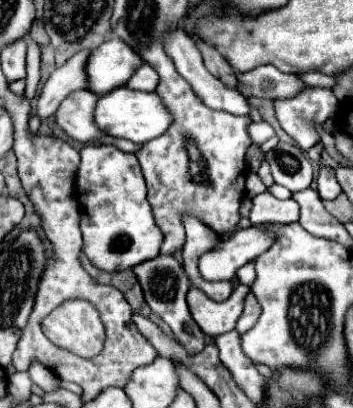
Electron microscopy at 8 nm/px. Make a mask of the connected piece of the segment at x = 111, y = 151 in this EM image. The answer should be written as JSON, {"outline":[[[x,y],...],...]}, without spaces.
{"outline":[[[86,145],[80,155],[82,163],[76,173],[76,199],[80,205],[80,231],[84,237],[82,253],[94,267],[110,273],[130,269],[146,259],[154,259],[160,253],[162,231],[154,223],[152,207],[146,199],[146,183],[136,155],[124,153],[114,145]]]}

